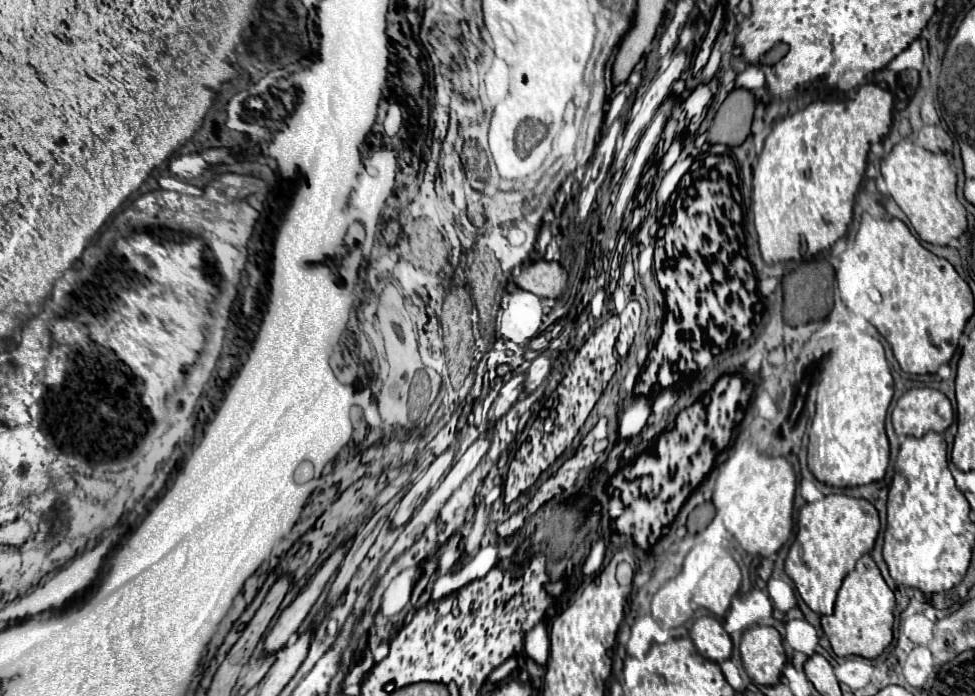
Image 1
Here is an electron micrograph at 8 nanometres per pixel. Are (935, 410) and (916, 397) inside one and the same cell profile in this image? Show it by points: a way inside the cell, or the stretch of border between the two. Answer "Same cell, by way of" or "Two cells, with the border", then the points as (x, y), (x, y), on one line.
Same cell, by way of (926, 403)

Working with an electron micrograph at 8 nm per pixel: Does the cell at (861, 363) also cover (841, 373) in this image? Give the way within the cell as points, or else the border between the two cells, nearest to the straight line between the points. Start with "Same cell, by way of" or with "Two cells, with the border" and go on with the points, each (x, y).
Same cell, by way of (851, 369)

